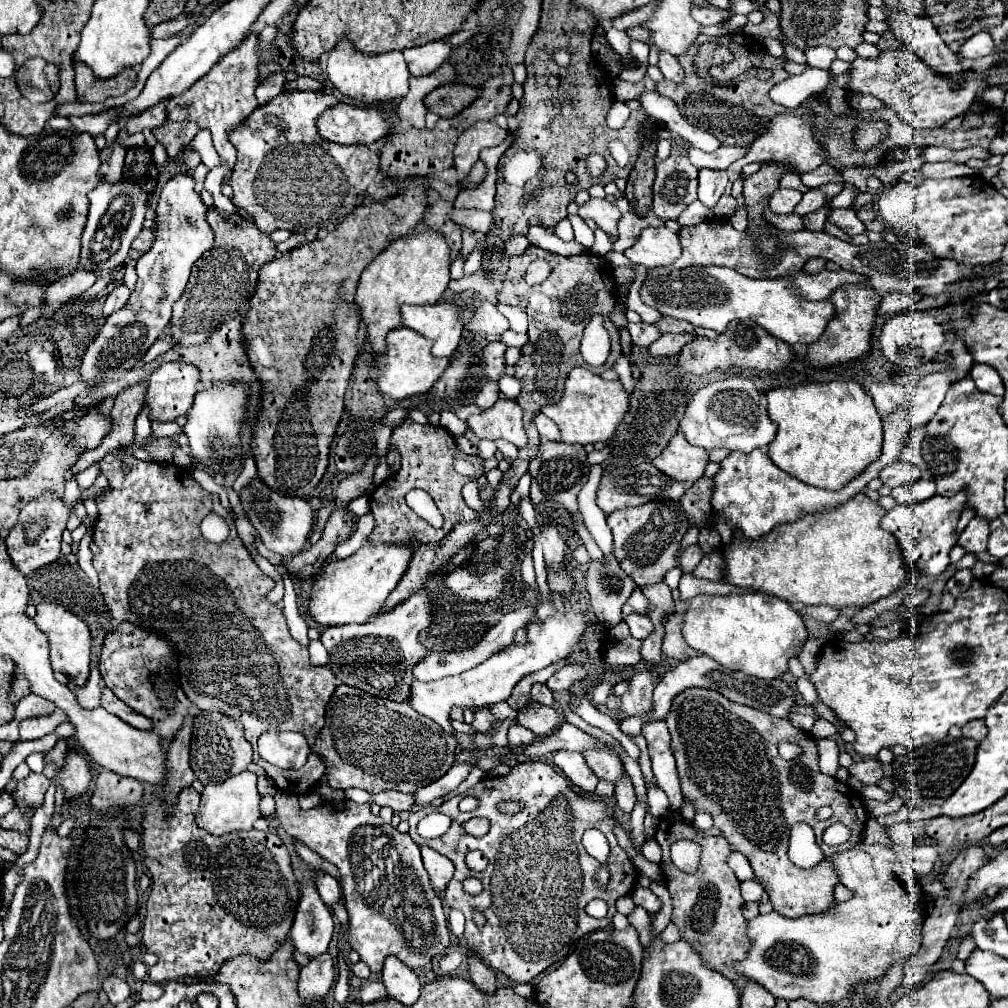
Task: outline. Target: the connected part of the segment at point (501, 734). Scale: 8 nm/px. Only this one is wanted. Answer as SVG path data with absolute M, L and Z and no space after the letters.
M505 719L502 721L501 726L493 735L494 745L499 747L506 747L508 745L507 732L508 729L517 723L517 720Z

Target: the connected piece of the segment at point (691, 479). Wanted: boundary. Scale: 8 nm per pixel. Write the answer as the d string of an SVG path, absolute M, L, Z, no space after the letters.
M683 433L675 435L663 453L653 461L653 465L667 477L681 483L695 483L703 477L709 463L709 453L701 447L693 447L685 441Z

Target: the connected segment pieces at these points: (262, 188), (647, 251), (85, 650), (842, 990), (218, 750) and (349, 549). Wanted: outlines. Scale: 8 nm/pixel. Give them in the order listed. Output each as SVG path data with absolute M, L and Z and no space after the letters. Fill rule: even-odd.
M283 91L273 101L263 107L257 107L247 121L239 123L229 131L229 141L237 149L237 163L231 171L229 185L235 189L237 207L245 209L257 223L263 233L273 233L275 229L287 229L291 233L313 233L339 223L347 217L359 203L359 195L365 195L373 201L383 201L401 191L401 183L379 171L379 153L367 145L337 145L319 137L315 129L317 117L325 107L335 105L337 99L325 91ZM267 115L277 115L289 127L287 133L279 133L275 127L267 125Z
M645 227L637 245L625 249L625 257L647 269L669 267L681 255L677 233L667 227Z
M55 603L37 605L35 623L49 637L53 669L59 673L65 673L69 681L75 683L77 687L83 687L89 679L89 663L91 663L91 633L87 623Z
M865 845L851 847L847 851L835 853L831 863L839 875L839 883L853 891L853 899L845 903L837 903L825 913L801 915L799 919L787 919L775 911L769 915L759 915L749 921L749 937L753 941L753 949L749 951L745 961L735 963L735 969L745 975L745 979L753 979L761 983L773 997L781 999L809 999L817 1005L837 1003L855 993L857 985L879 981L887 975L889 967L895 961L903 961L913 957L921 947L921 929L925 921L925 911L915 903L915 899L907 893L901 881L895 877L897 855L893 849L883 845Z
M201 713L193 717L193 737L191 737L191 769L195 777L207 783L221 783L231 775L247 769L251 763L251 745L243 735L243 725L221 713Z
M367 513L367 515L363 515L363 517L357 519L357 527L355 527L353 535L351 535L345 543L341 543L341 545L335 549L337 557L343 559L343 557L353 555L353 553L365 543L365 539L367 539L367 535L369 535L371 531L373 531L373 515Z

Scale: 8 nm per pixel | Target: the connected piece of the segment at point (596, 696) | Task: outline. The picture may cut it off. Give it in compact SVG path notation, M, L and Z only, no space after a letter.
M599 683L597 687L593 687L593 691L591 691L591 703L593 703L593 705L605 703L605 699L607 699L609 693L611 693L611 687L613 687L613 683Z

